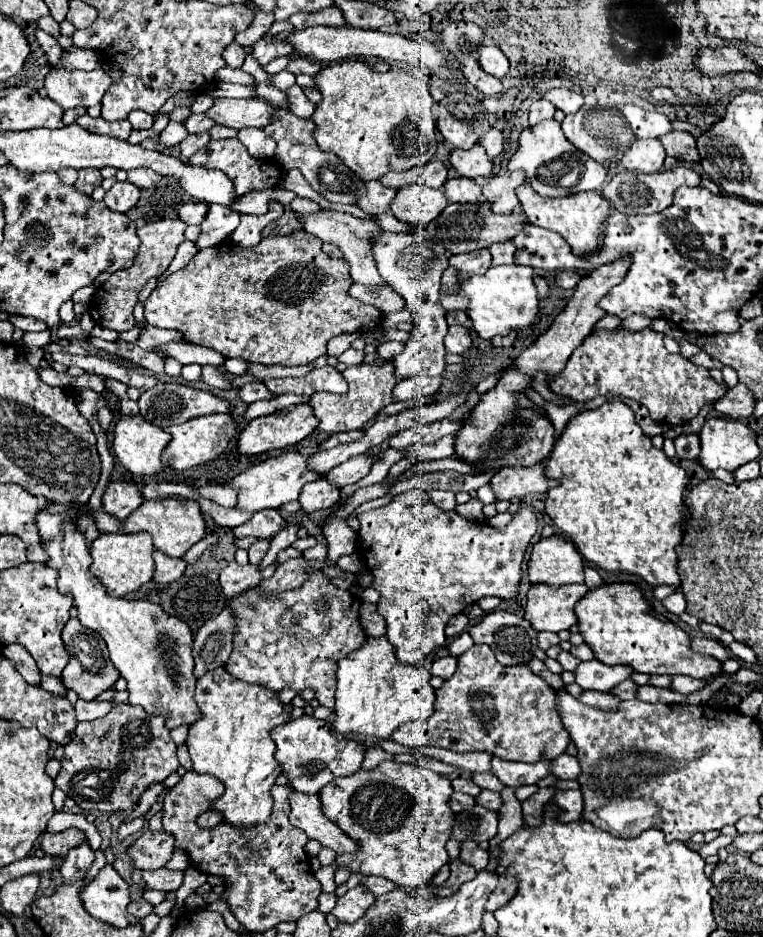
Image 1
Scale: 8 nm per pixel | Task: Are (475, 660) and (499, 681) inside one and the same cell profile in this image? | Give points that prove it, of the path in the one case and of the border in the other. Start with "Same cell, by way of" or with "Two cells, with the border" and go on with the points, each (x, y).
Same cell, by way of (483, 664), (491, 681)

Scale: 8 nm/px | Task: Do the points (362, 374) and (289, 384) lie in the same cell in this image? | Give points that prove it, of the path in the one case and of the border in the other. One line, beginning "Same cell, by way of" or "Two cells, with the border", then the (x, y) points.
Two cells, with the border (310, 396), (321, 391), (328, 391), (331, 393), (338, 394), (346, 393), (348, 391), (348, 385), (342, 373)

